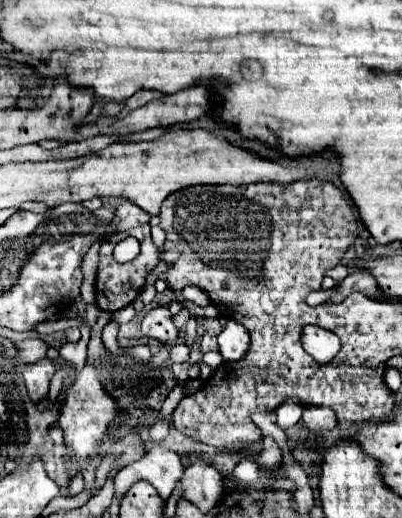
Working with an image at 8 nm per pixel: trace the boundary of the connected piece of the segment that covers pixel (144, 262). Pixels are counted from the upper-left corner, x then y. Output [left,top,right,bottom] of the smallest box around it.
[96,224,160,312]

